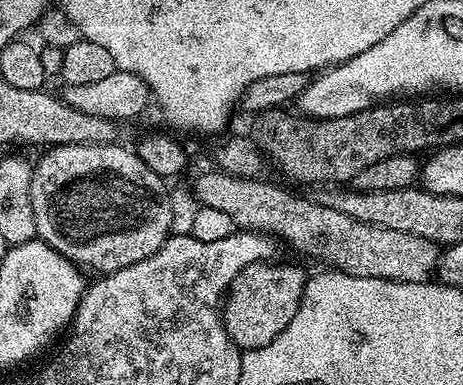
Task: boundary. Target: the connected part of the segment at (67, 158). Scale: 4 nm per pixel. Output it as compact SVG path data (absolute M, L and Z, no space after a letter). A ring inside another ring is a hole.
M116 142L111 143L72 143L71 145L50 146L49 151L41 160L36 160L33 168L33 180L31 181L31 209L35 209L35 225L37 226L37 238L41 239L51 249L58 251L63 257L67 257L71 262L86 272L97 271L93 273L108 273L127 269L127 265L135 265L135 261L143 261L151 257L167 241L173 230L171 225L171 191L165 188L166 180L156 175L143 163L137 155L136 150L125 147L117 147Z

